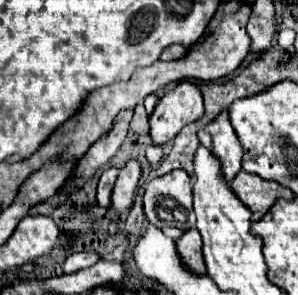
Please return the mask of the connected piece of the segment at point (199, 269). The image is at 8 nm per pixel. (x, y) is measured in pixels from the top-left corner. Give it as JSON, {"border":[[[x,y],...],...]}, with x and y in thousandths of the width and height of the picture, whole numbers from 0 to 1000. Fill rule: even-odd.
{"border":[[[634,780],[594,814],[594,861],[648,929],[695,929],[674,861],[674,793],[661,793],[661,780]]]}

